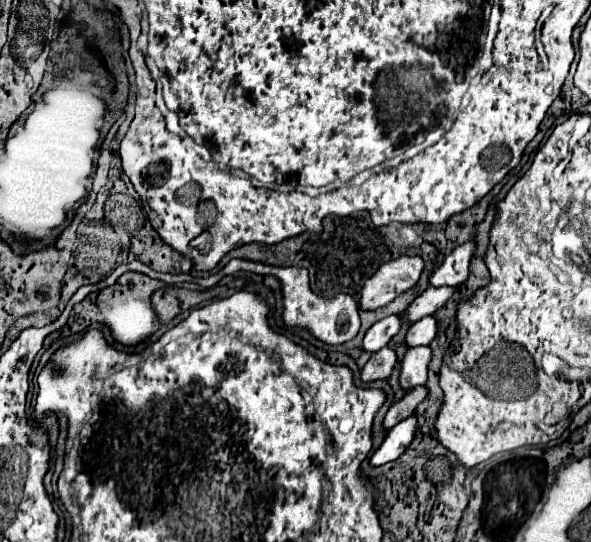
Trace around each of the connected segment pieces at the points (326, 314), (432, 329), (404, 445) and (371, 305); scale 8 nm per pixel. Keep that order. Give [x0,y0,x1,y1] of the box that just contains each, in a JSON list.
[[193,258,361,344],[407,316,437,346],[371,416,419,466],[359,256,423,310]]

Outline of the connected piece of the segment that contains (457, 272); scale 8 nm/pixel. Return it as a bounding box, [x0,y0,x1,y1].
[429,240,477,286]

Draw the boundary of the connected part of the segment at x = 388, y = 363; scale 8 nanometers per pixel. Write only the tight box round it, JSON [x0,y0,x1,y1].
[361,348,397,382]

